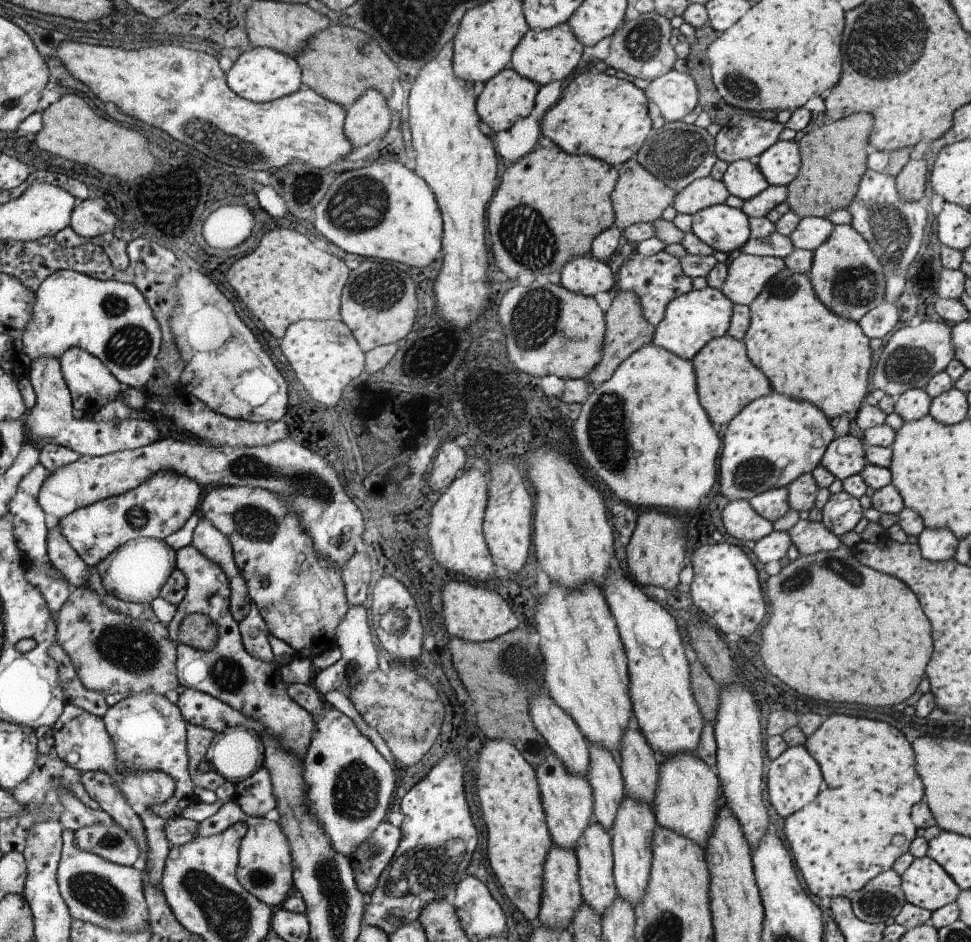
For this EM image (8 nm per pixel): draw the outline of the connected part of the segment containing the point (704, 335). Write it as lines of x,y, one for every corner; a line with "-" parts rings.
710,286
693,288
688,294
677,296
668,304
666,318
655,326
653,343
676,353
676,356
683,357
684,360
692,360
711,340
727,334
731,328
734,308
734,302
720,289

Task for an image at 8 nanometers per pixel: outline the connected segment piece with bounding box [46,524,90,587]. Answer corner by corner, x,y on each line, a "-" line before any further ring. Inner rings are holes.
59,524
48,530
48,540
46,540
48,558
52,566
64,576
64,578
74,587
81,587
86,584
90,572
83,557
68,544
64,538

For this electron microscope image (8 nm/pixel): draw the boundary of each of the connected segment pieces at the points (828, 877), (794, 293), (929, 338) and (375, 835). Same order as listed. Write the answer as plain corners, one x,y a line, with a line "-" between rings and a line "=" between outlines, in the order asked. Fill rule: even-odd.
854,780
852,784
838,788
824,785
810,804
793,812
784,822
783,830
791,845
793,862
802,874
808,892
820,898
847,897
851,892
864,888
880,872
892,869
896,860
909,852
910,844
916,838
917,826
910,820
910,812
911,806
902,802
902,793
888,796
876,788
868,788
868,784
864,786
862,780
-
898,835
905,838
902,846
892,844
892,838
=
788,267
770,280
749,308
751,319
743,338
747,355
768,372
776,392
814,404
829,421
843,415
854,418
866,403
873,353
860,325
830,312
818,300
809,275
794,274
=
922,321
918,326
908,325
894,332
884,346
876,372
872,374
872,386
896,399
906,390
925,388
928,381
946,369
955,358
951,328
944,322
=
384,821
349,857
355,871
355,880
364,893
370,896
374,894
400,842
401,829

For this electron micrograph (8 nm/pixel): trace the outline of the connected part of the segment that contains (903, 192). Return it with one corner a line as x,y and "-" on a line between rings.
910,159
895,179
896,190
900,198
904,198
908,202
926,202
928,168
924,159

